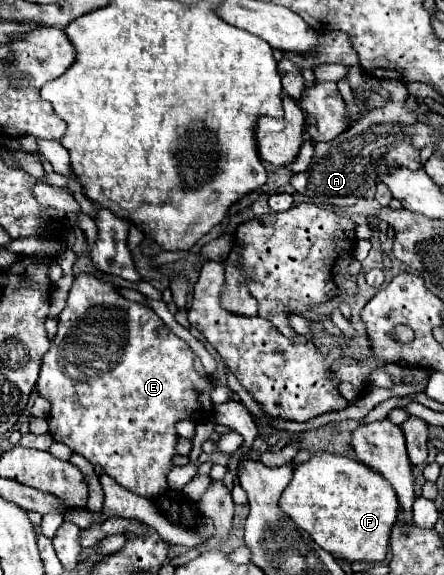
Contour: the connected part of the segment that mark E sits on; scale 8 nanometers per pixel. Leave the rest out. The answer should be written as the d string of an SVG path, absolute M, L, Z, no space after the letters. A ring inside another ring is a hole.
M87 273L77 275L75 281L73 281L73 287L69 291L67 305L65 305L65 309L59 315L59 331L57 331L55 339L51 341L49 351L43 357L41 373L39 373L39 379L37 379L37 385L35 387L37 387L37 393L51 403L51 413L47 417L51 437L55 441L65 443L67 447L71 447L71 451L87 457L93 465L101 465L103 471L109 473L119 485L123 485L125 489L129 489L129 491L133 491L133 493L137 493L141 497L147 497L147 499L155 499L155 497L159 497L159 493L163 493L167 489L167 473L173 467L171 457L175 455L175 441L177 441L175 423L181 421L181 419L205 421L213 413L211 411L213 409L213 403L209 399L211 389L213 389L213 383L211 383L209 377L201 377L195 371L195 367L193 367L193 353L191 353L189 345L183 343L183 339L179 339L175 333L171 333L165 327L165 323L159 319L159 315L155 315L153 309L147 309L141 303L135 303L135 301L129 301L129 299L121 297L115 291L115 285L105 283L105 281L99 281L97 277L87 275Z

